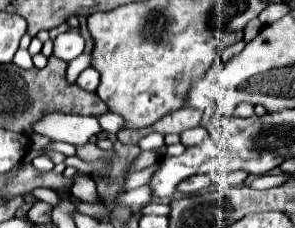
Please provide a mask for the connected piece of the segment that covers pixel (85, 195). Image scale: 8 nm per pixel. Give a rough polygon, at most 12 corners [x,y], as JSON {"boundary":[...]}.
{"boundary":[[77,173],[71,195],[101,203],[91,177]]}

